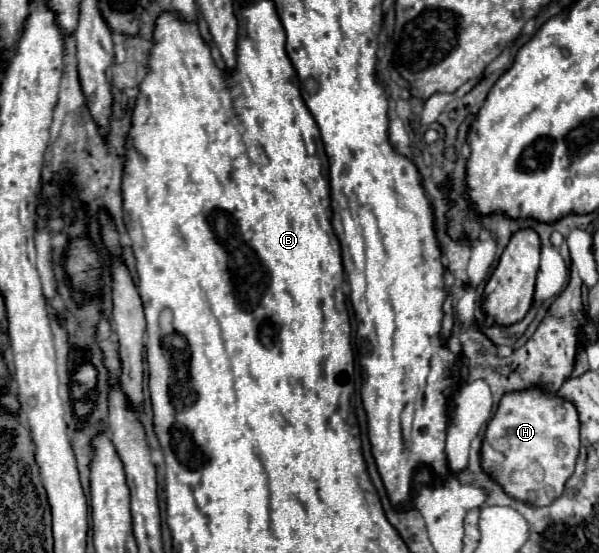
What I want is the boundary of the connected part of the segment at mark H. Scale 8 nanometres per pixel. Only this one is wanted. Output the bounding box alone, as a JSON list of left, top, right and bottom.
[481,385,579,507]

